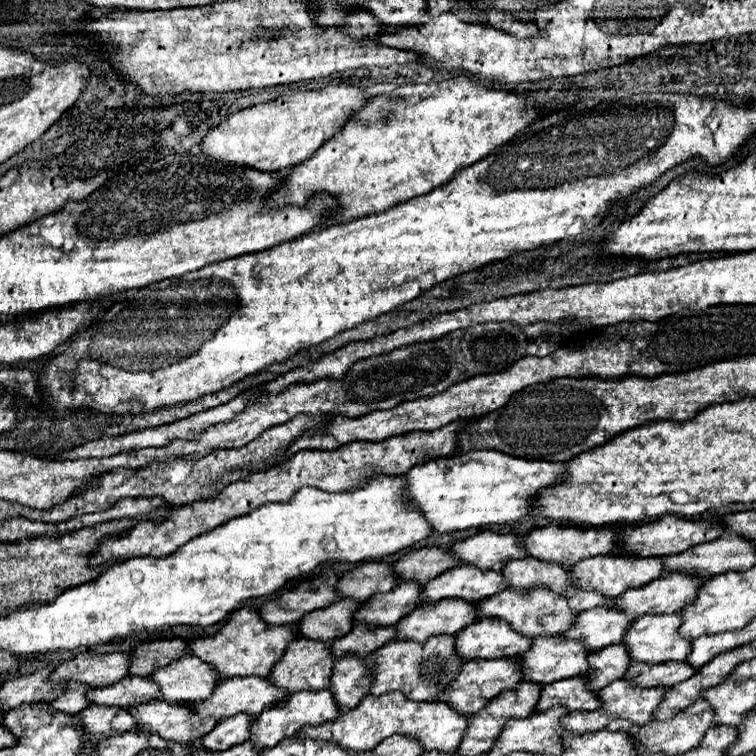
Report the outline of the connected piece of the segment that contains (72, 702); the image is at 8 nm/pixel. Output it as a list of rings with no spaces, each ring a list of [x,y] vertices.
[[[69,682],[67,688],[63,690],[61,696],[57,696],[51,702],[53,710],[61,710],[65,714],[77,714],[81,712],[85,706],[89,706],[89,702],[85,700],[85,692],[89,690],[89,686],[81,684],[81,682]]]

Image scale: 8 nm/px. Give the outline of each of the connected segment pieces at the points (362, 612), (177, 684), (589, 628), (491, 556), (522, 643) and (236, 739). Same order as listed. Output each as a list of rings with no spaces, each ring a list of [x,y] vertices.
[[[399,582],[387,594],[375,594],[359,606],[355,612],[355,622],[369,626],[395,626],[403,616],[413,612],[419,604],[421,584]]]
[[[195,656],[173,660],[167,668],[159,668],[149,676],[159,686],[159,700],[169,704],[195,704],[211,696],[217,686],[217,674]]]
[[[605,606],[579,612],[577,620],[561,636],[579,640],[587,652],[597,652],[609,644],[619,644],[629,620],[621,610],[609,610]]]
[[[479,532],[467,540],[459,540],[451,546],[451,552],[461,564],[473,564],[481,570],[499,572],[509,560],[525,558],[525,550],[519,546],[519,538],[513,534]]]
[[[475,620],[455,636],[455,652],[461,660],[513,658],[531,648],[533,638],[519,636],[503,620]]]
[[[237,714],[217,722],[217,726],[207,736],[201,738],[201,746],[209,752],[215,752],[215,750],[227,750],[235,744],[243,744],[245,740],[249,740],[251,720],[253,720],[251,716]]]

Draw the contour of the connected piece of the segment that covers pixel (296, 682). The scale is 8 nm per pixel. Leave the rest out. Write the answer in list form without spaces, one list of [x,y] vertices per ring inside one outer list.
[[[299,636],[299,638],[293,638],[293,642],[285,648],[285,654],[273,666],[273,670],[269,672],[269,676],[265,680],[269,680],[277,688],[285,688],[289,694],[295,694],[297,690],[323,690],[329,686],[333,660],[335,660],[335,656],[331,654],[329,644]]]

